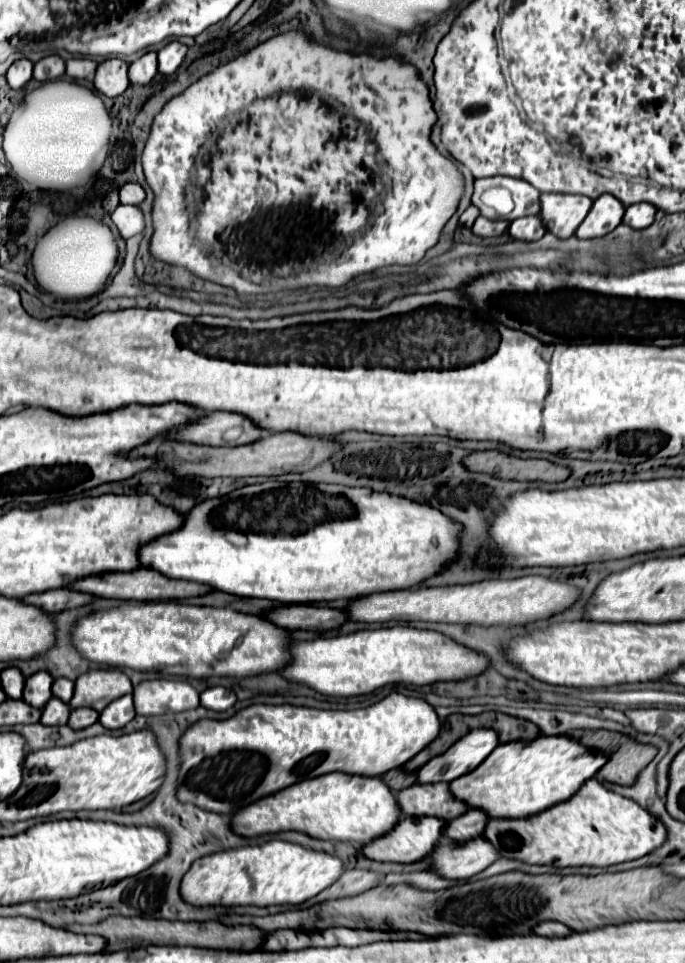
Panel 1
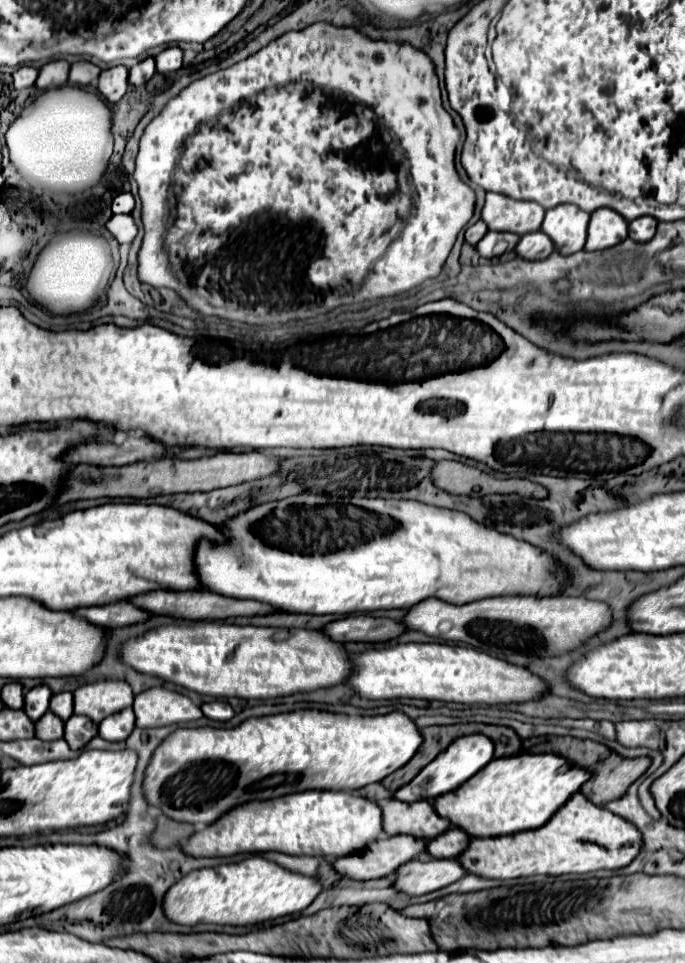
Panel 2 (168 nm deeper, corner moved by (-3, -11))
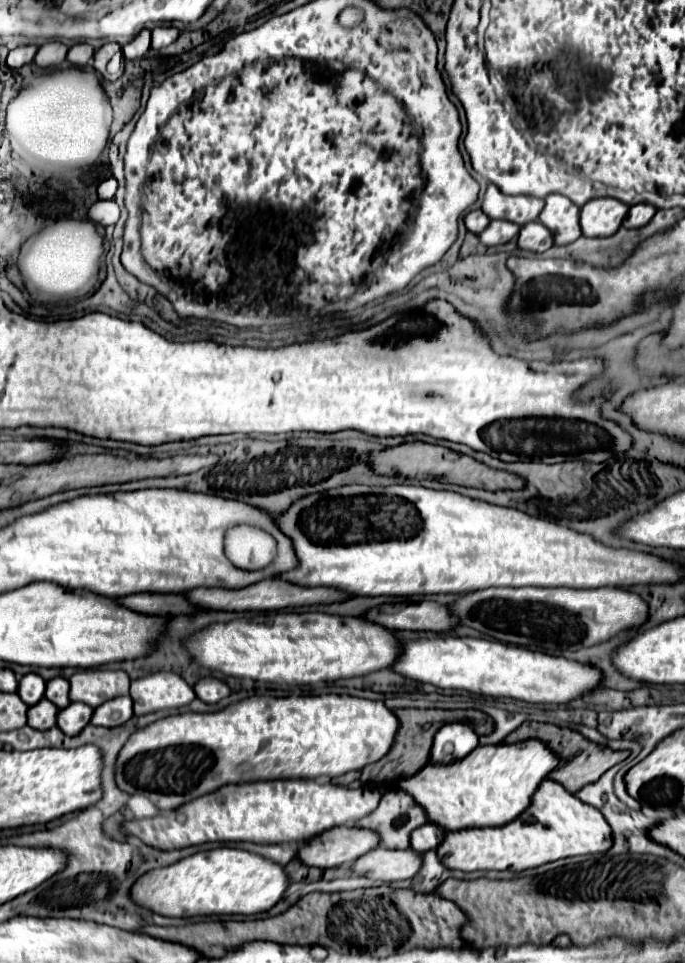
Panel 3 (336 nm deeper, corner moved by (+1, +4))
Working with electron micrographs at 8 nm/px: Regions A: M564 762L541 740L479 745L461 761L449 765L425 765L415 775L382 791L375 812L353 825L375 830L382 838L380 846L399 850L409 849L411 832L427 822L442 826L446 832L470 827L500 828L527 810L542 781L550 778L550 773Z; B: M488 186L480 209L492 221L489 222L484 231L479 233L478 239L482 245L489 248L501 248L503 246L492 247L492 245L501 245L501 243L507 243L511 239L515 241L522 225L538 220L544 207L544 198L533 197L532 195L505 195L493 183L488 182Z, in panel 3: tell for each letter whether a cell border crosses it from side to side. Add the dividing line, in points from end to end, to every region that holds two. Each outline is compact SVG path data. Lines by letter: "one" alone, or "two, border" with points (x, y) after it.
A: two, border (394, 786), (405, 789), (422, 806), (428, 821)
B: two, border (492, 220), (510, 220), (520, 226)

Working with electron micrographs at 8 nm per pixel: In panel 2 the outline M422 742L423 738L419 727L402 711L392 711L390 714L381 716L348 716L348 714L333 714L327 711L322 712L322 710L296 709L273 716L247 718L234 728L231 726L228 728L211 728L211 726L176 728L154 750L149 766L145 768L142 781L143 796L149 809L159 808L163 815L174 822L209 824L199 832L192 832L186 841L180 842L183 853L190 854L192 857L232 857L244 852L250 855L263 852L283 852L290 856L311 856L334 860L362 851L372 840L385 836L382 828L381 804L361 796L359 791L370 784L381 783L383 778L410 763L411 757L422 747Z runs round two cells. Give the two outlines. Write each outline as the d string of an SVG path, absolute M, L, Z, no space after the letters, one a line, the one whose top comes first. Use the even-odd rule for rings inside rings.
M296 709L287 713L276 715L268 715L261 717L247 718L234 728L211 728L211 726L203 726L196 728L182 727L176 728L167 735L166 739L159 744L151 756L149 766L145 768L143 777L143 796L147 801L149 809L159 808L163 815L170 820L180 823L189 824L212 824L222 815L226 815L227 811L238 807L240 804L251 803L251 800L267 800L286 796L287 794L295 794L296 792L306 792L315 790L331 790L359 792L360 789L374 783L381 783L383 778L396 772L407 763L410 763L411 757L422 747L423 738L418 726L415 725L413 719L405 715L402 711L392 711L390 714L377 716L348 716L348 714L333 714L332 712L322 712L322 710L313 709Z
M315 790L296 792L267 800L251 800L251 803L240 804L226 815L222 815L199 830L192 832L186 841L180 842L183 853L192 857L232 857L248 853L250 855L265 852L280 852L290 856L311 856L319 859L330 859L362 851L372 840L384 837L382 828L381 804L360 795L359 792Z

